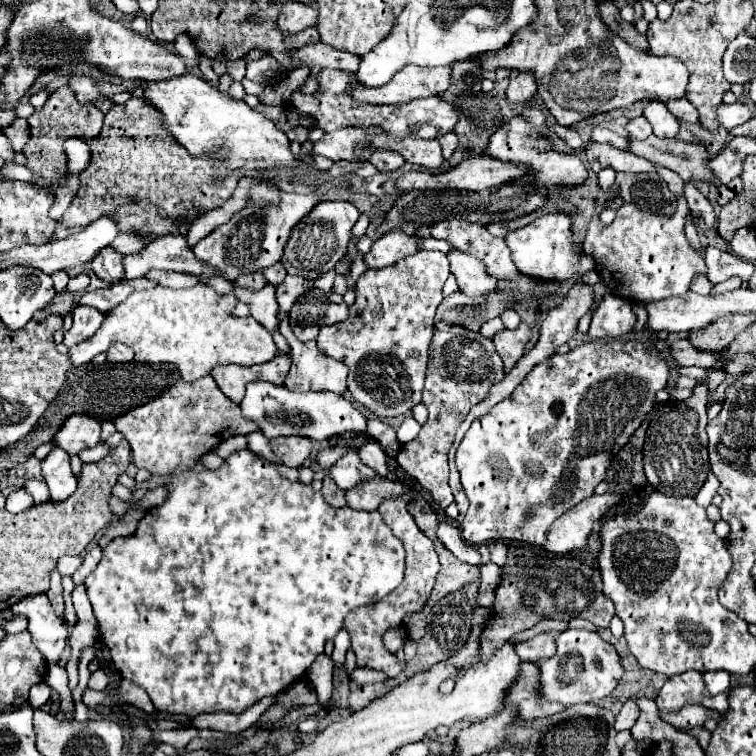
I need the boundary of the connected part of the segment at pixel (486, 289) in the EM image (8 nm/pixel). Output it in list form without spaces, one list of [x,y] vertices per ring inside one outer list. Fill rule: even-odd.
[[[454,249],[448,253],[448,261],[450,261],[450,271],[458,281],[458,287],[470,297],[488,295],[490,291],[496,289],[498,279],[486,273],[486,267],[482,267],[478,257]]]

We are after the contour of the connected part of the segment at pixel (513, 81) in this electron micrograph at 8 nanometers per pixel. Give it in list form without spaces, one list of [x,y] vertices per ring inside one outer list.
[[[512,71],[506,95],[512,103],[524,105],[536,97],[536,79],[530,73]]]

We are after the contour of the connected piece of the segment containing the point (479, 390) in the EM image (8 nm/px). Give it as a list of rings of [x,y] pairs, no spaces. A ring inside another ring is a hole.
[[[442,325],[434,329],[430,343],[430,365],[426,373],[426,387],[422,403],[428,409],[428,421],[422,425],[420,435],[402,445],[398,451],[398,465],[410,473],[424,489],[428,489],[434,501],[446,509],[454,497],[448,485],[448,451],[454,443],[454,433],[460,427],[468,411],[480,403],[490,387],[502,381],[502,359],[494,349],[494,343],[480,333],[474,333],[462,325]]]

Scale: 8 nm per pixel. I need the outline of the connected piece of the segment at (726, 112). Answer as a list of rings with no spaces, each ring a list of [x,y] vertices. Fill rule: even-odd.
[[[736,101],[732,105],[724,105],[722,103],[718,107],[718,121],[726,129],[732,129],[736,125],[742,125],[742,123],[746,123],[750,119],[752,119],[752,111],[744,103],[740,103],[740,101]]]

